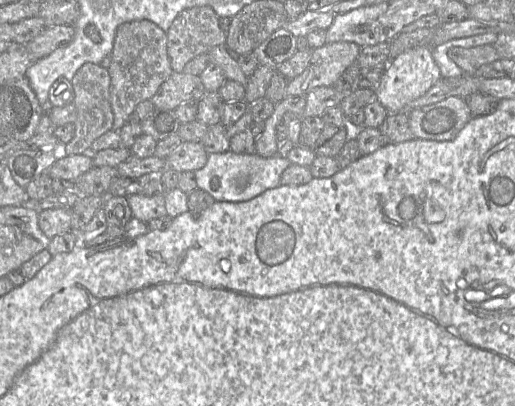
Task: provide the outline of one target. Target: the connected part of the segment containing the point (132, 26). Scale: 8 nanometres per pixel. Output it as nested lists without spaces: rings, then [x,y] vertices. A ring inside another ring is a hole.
[[[148,19],[122,22],[117,29],[111,63],[107,68],[110,82],[110,99],[114,114],[113,129],[119,131],[129,120],[135,107],[151,99],[161,84],[173,73],[167,51],[167,33]]]

